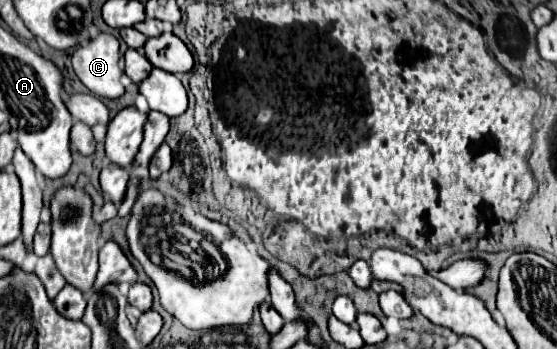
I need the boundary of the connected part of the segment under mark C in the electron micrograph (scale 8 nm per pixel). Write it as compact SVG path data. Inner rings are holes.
M97 34L89 46L81 46L73 54L73 70L95 96L117 100L125 92L119 82L123 74L119 66L119 42L111 34Z

